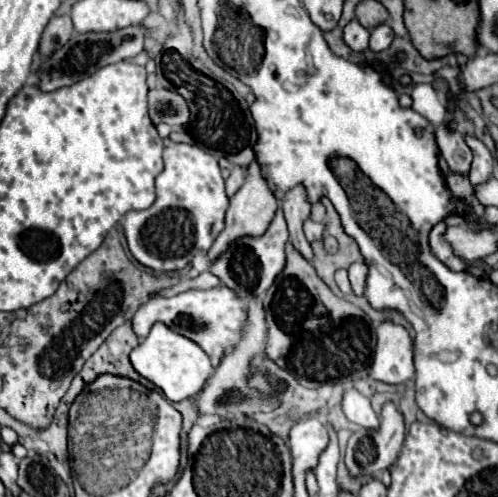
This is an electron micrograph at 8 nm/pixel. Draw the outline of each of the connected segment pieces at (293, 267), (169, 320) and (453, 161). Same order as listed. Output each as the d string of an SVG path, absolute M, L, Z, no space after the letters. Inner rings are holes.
M287 243L285 253L287 253L287 265L283 273L277 275L275 283L269 287L263 301L269 325L267 357L275 359L279 367L291 371L303 387L321 387L325 383L343 385L367 377L375 353L375 331L371 327L371 319L351 301L333 295L333 291L315 273L311 261L307 261L291 243Z
M209 289L209 291L185 291L175 297L151 297L143 303L131 319L133 331L137 337L147 337L153 323L161 321L173 331L197 341L207 353L213 351L213 345L223 345L225 349L237 343L237 333L247 319L247 305L231 289Z
M446 119L436 129L436 140L441 150L441 154L445 157L449 171L451 173L459 173L459 175L469 175L471 169L471 161L473 161L473 151L469 149L469 145L465 143L465 139L461 134L447 129L448 119Z

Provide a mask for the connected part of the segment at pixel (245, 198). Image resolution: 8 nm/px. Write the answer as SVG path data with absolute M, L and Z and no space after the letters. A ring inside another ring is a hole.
M257 161L249 163L247 175L245 175L245 183L243 183L243 187L231 197L231 205L229 205L227 217L225 217L225 229L223 229L223 233L217 237L215 245L211 247L211 251L209 251L209 261L217 259L235 239L239 239L239 237L243 237L243 235L255 235L255 237L263 235L265 229L269 227L269 223L271 223L271 219L273 219L273 215L275 215L277 209L279 209L277 197L275 197L273 189L269 187L265 175L261 173L261 165L259 165Z

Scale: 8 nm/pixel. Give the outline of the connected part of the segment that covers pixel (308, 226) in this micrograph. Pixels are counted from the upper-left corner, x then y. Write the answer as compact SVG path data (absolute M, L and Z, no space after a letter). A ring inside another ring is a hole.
M307 219L305 225L303 225L303 231L305 231L307 241L319 241L319 239L323 239L325 223L317 223L317 221L313 221L313 219Z

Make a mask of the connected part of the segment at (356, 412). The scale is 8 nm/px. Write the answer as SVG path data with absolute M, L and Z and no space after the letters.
M349 389L343 393L341 399L341 409L345 413L345 417L353 423L357 423L359 427L379 427L379 417L377 413L371 409L371 403L365 395L361 395L357 389Z

